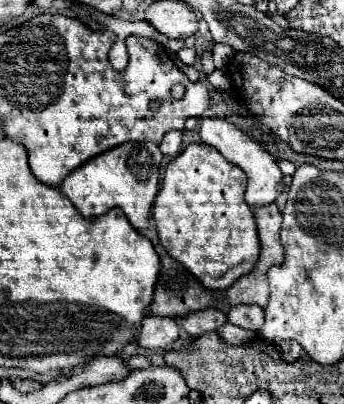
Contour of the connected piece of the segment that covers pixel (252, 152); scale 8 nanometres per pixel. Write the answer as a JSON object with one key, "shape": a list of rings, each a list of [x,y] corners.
{"shape":[[[203,119],[199,137],[203,143],[215,147],[229,163],[233,163],[245,171],[247,181],[249,181],[247,191],[245,191],[245,203],[249,207],[261,207],[261,205],[275,203],[275,199],[283,191],[283,173],[269,151],[265,151],[259,143],[249,139],[243,131],[239,131],[235,125],[231,125],[225,119]]]}

